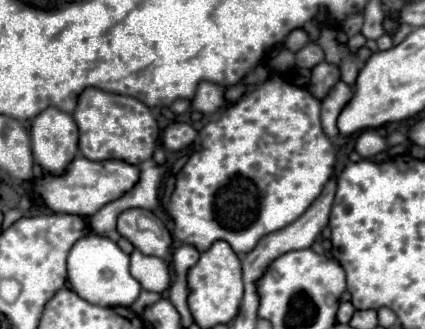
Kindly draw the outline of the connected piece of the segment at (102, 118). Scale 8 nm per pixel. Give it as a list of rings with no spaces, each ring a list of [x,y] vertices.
[[[86,88],[80,94],[78,108],[72,114],[80,128],[80,154],[88,160],[126,160],[130,164],[142,164],[152,158],[158,140],[158,122],[150,108],[124,94],[106,92],[100,88]]]

